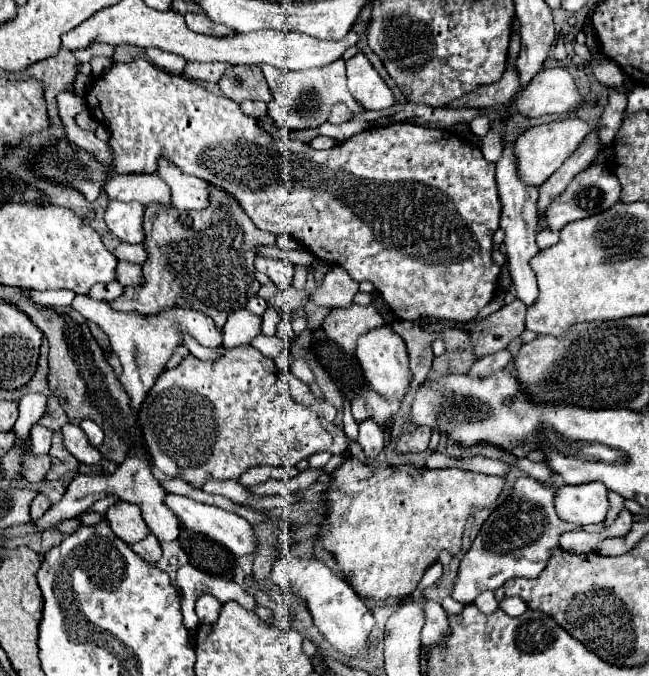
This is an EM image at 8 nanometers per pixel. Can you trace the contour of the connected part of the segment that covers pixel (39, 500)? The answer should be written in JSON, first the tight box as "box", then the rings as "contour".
{"box":[32,494,50,520],"contour":[[[38,494],[38,496],[34,498],[34,504],[32,504],[32,520],[42,518],[42,516],[48,512],[48,508],[50,508],[50,500],[48,500],[48,496]]]}

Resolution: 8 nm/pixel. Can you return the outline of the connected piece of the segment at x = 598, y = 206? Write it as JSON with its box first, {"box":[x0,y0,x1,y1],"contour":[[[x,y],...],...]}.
{"box":[546,166,620,230],"contour":[[[590,166],[590,168],[582,170],[570,182],[570,188],[566,188],[566,192],[562,192],[562,196],[558,196],[558,200],[554,200],[554,204],[550,204],[550,212],[546,212],[548,228],[562,230],[566,224],[570,224],[574,220],[582,220],[582,218],[588,218],[588,216],[594,216],[594,214],[608,210],[618,200],[620,200],[618,178],[610,170],[606,170],[604,166]]]}

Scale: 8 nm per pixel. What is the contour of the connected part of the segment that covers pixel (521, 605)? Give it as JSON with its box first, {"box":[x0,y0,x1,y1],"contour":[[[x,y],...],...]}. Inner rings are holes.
{"box":[500,596,528,616],"contour":[[[514,596],[514,598],[504,598],[504,600],[500,602],[500,608],[502,608],[506,614],[510,614],[510,616],[522,616],[522,614],[528,610],[526,602],[524,602],[522,598],[518,598],[518,596]]]}

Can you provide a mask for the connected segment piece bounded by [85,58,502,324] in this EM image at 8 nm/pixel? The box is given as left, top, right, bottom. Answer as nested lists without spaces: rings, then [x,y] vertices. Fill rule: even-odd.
[[[136,58],[130,62],[114,62],[112,68],[104,76],[93,81],[85,95],[85,100],[88,108],[94,114],[94,118],[110,130],[108,146],[114,152],[114,168],[118,170],[118,174],[156,174],[160,160],[162,158],[170,160],[184,174],[198,176],[198,178],[206,180],[208,184],[222,188],[232,198],[236,198],[238,204],[242,204],[244,212],[252,218],[256,228],[272,232],[272,234],[290,234],[302,246],[306,246],[314,256],[318,256],[330,264],[338,264],[338,266],[346,268],[354,280],[372,282],[376,286],[376,290],[382,294],[382,298],[390,304],[394,314],[402,320],[418,322],[422,318],[444,318],[444,320],[462,324],[466,320],[472,320],[494,298],[496,280],[500,276],[500,266],[492,260],[492,236],[500,228],[500,214],[502,214],[500,196],[498,196],[498,188],[496,188],[496,176],[494,176],[494,164],[482,156],[480,148],[462,142],[456,134],[452,134],[448,130],[424,128],[418,124],[394,124],[394,126],[386,126],[386,128],[368,128],[368,130],[352,136],[350,140],[336,144],[330,150],[320,152],[300,140],[272,138],[268,132],[264,132],[258,126],[258,122],[254,118],[246,116],[234,100],[230,100],[226,96],[214,96],[212,92],[198,86],[196,82],[192,82],[184,76],[178,76],[178,74],[164,72],[162,68],[154,66],[152,62],[148,62],[144,58]]]

